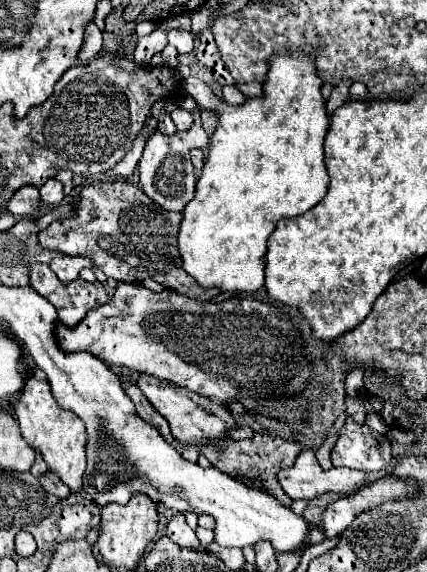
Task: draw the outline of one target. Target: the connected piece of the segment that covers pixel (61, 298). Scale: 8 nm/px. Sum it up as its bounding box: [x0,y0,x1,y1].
[28,263,108,327]

